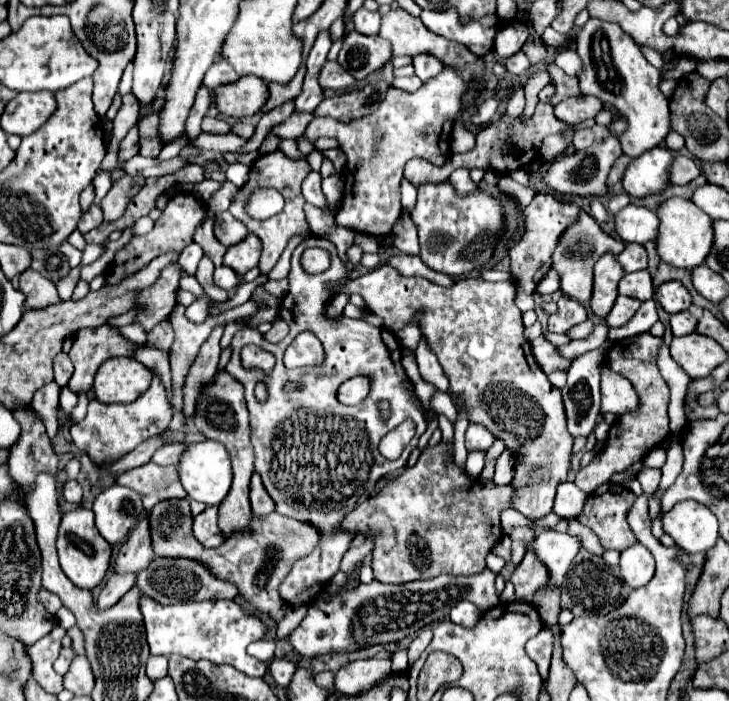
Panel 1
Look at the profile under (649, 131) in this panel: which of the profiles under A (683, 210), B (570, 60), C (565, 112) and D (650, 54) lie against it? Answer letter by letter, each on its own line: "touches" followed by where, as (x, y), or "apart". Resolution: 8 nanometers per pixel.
A: apart
B: touches (580, 58)
C: touches (594, 96)
D: touches (646, 58)

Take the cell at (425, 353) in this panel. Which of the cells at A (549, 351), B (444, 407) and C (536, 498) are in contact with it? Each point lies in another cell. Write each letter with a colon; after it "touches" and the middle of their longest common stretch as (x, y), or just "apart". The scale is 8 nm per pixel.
A: apart
B: touches (444, 392)
C: touches (439, 363)

